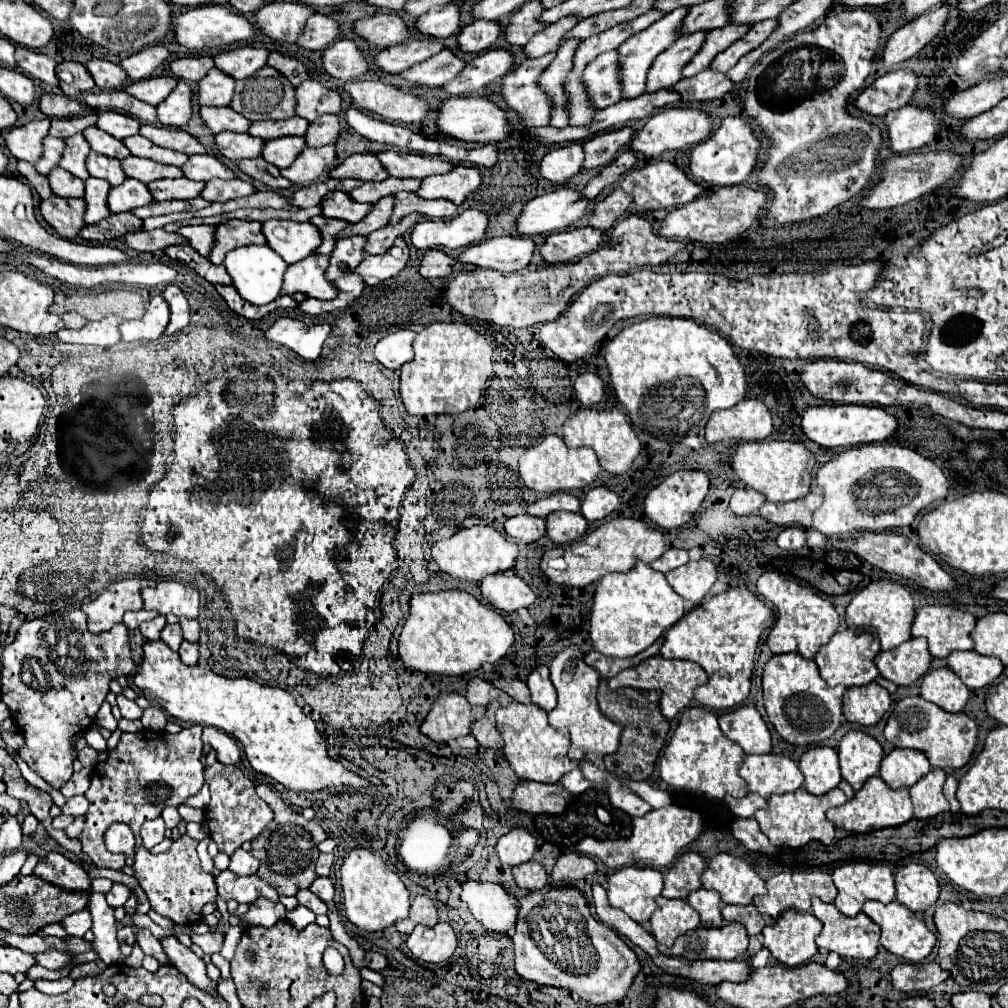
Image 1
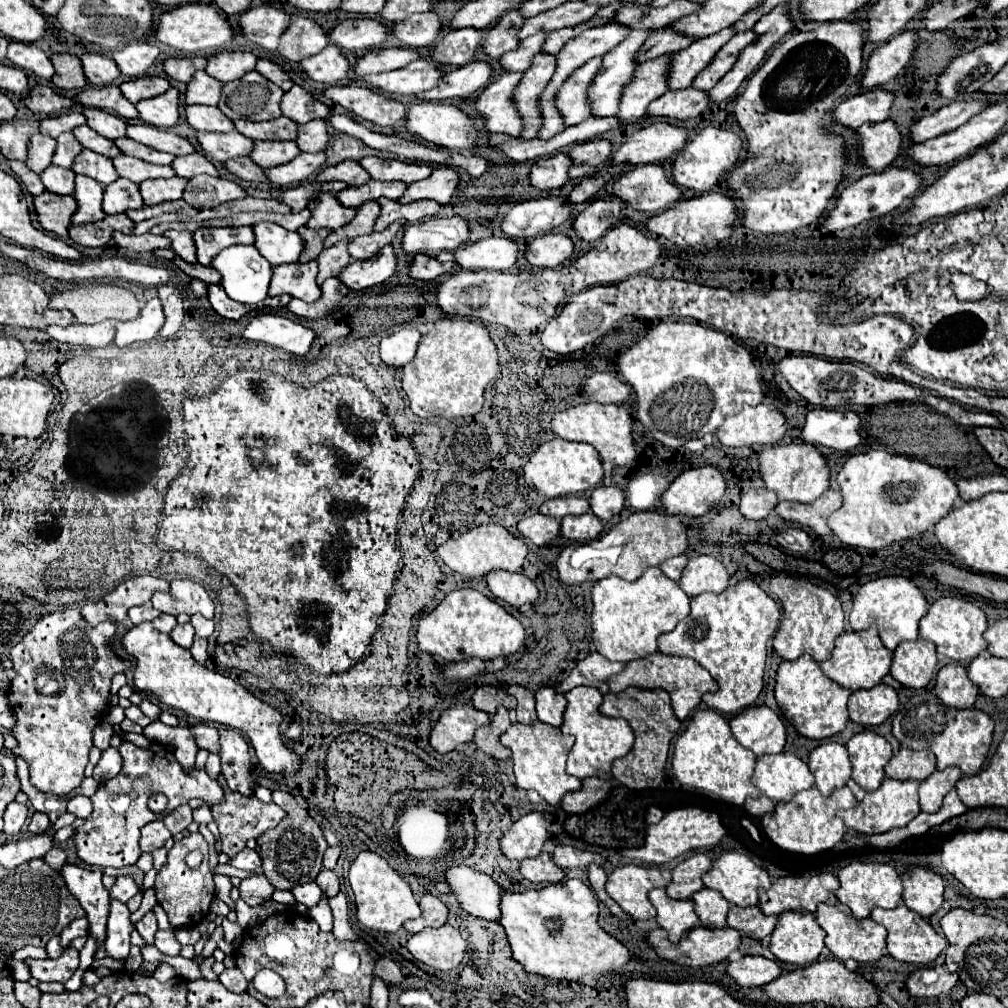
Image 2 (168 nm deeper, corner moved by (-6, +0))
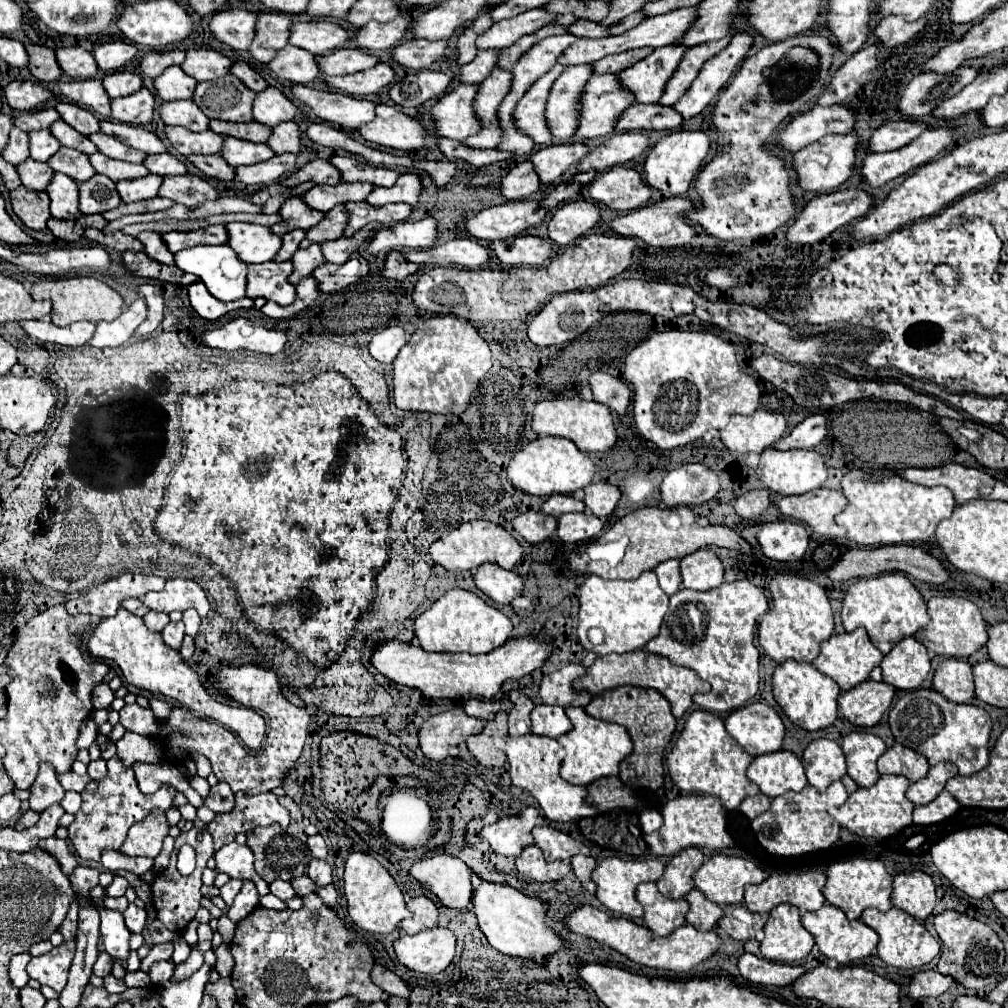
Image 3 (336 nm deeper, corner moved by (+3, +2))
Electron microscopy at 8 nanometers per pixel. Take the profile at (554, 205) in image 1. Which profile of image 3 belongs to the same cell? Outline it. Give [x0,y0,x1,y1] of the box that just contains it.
[466,201,546,241]

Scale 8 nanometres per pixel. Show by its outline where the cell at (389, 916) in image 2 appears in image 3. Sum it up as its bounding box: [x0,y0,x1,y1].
[344,853,410,933]

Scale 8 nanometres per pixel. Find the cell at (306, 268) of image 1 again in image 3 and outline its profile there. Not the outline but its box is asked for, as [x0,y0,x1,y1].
[246,261,296,305]

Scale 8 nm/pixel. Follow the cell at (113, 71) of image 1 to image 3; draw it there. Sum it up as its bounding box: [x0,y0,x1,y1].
[56,47,98,79]

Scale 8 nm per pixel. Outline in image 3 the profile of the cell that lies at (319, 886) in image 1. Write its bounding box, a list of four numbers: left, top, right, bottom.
[308,859,332,887]

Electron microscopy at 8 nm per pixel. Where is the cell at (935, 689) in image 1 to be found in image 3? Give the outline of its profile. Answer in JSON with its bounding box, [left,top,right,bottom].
[934,659,974,703]

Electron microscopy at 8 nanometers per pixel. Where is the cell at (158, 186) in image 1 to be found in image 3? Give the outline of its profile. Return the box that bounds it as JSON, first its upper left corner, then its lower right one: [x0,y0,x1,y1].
[116,175,162,203]

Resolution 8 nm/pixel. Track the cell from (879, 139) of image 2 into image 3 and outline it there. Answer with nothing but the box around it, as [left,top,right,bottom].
[792,133,858,193]

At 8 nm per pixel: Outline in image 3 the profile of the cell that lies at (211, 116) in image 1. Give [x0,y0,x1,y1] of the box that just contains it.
[160,99,208,131]

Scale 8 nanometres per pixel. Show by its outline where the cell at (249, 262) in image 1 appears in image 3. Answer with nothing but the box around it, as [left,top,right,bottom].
[174,245,246,301]

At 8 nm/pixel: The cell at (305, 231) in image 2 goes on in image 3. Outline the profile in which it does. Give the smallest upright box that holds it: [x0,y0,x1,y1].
[274,229,306,263]

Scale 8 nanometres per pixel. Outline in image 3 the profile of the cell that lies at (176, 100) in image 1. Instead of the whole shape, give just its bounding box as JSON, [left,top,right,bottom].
[110,87,154,125]

